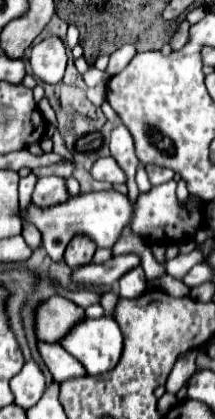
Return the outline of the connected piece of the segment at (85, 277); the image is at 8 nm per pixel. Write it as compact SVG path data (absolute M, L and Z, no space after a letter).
M134 253L112 257L106 263L94 265L88 263L74 271L74 281L78 283L94 283L94 285L114 285L124 273L140 265L140 257Z

